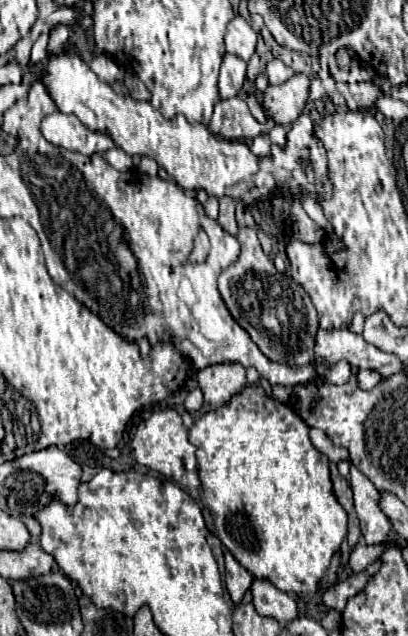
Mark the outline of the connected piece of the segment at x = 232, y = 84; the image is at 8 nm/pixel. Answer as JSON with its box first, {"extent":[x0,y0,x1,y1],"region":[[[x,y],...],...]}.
{"extent":[219,55,247,99],"region":[[[237,55],[223,57],[221,75],[219,75],[221,99],[231,99],[241,91],[243,81],[245,81],[245,71],[247,71],[247,63],[241,57]]]}

